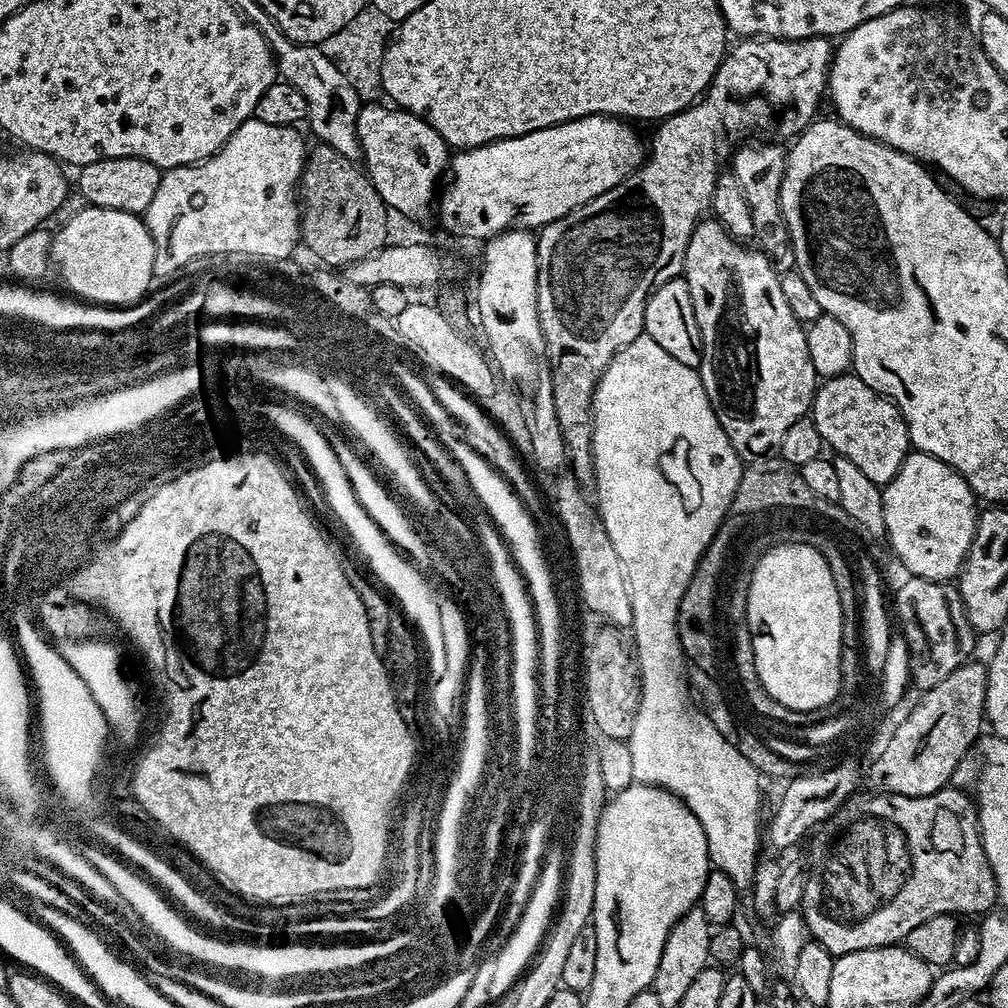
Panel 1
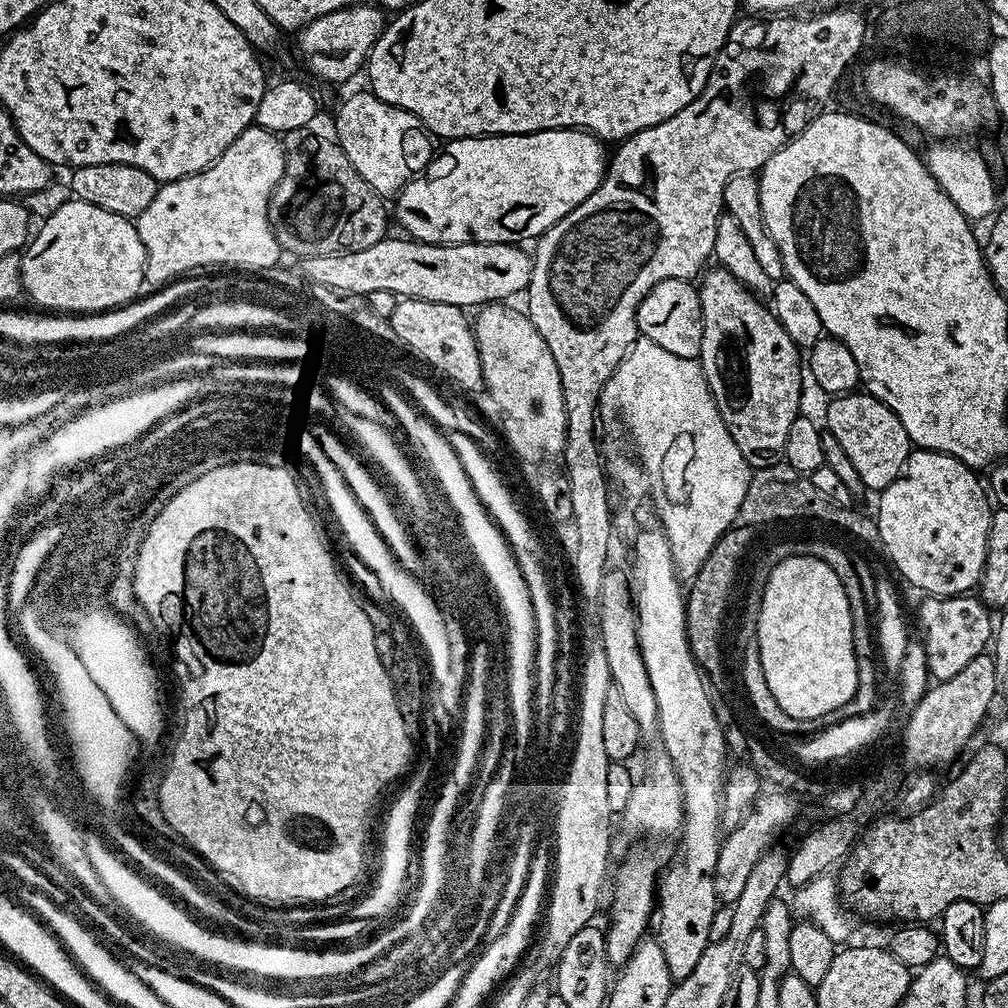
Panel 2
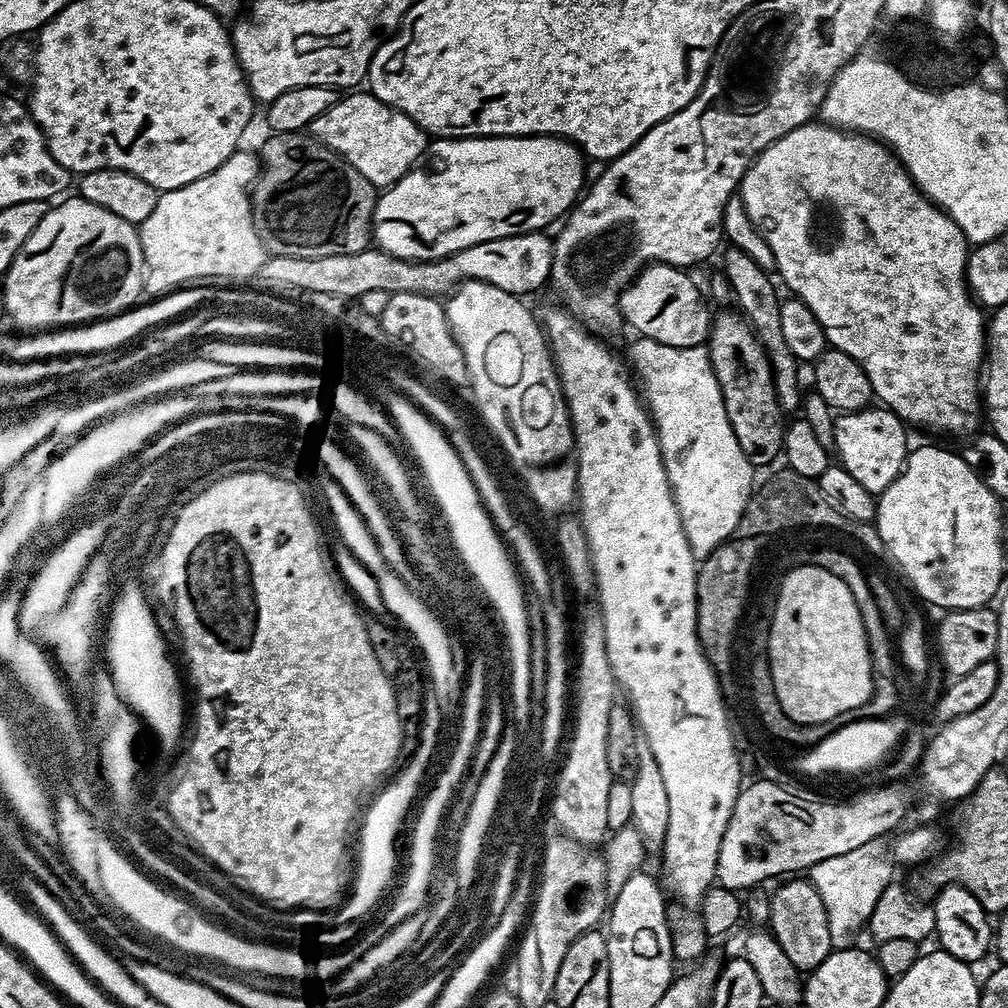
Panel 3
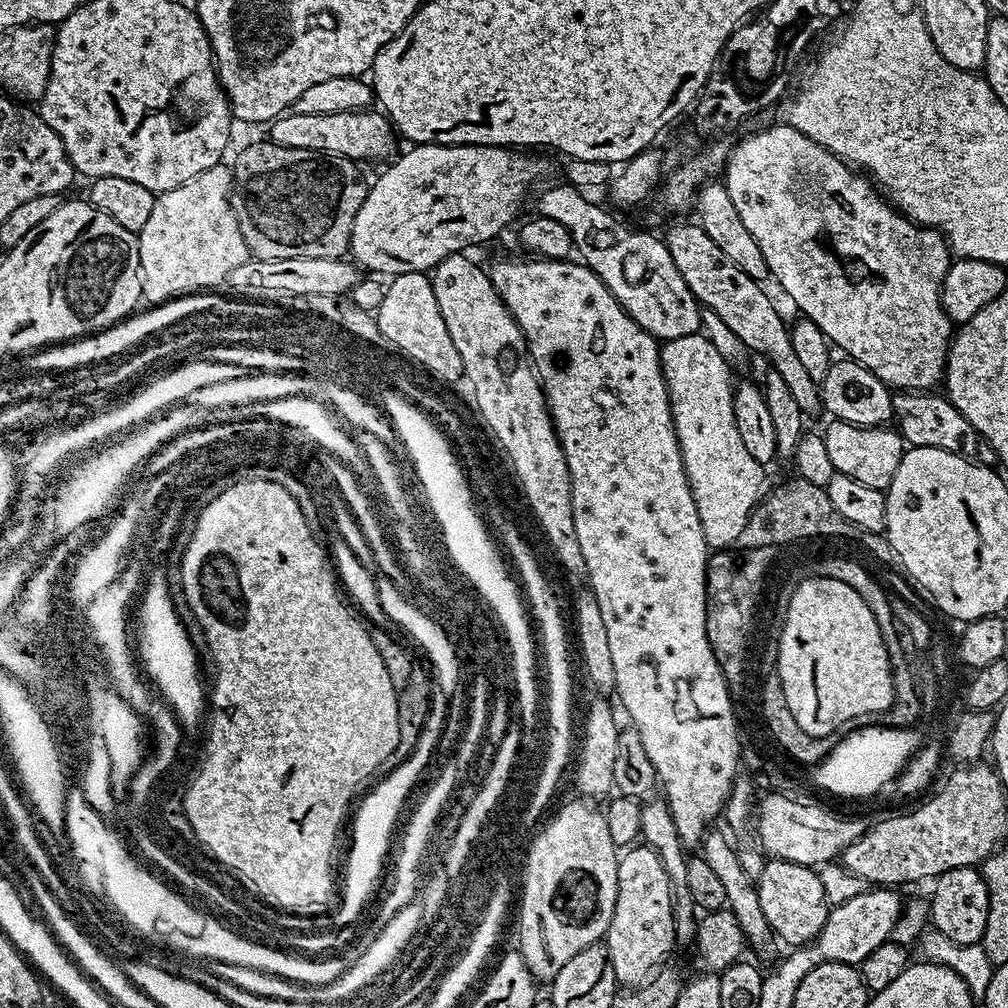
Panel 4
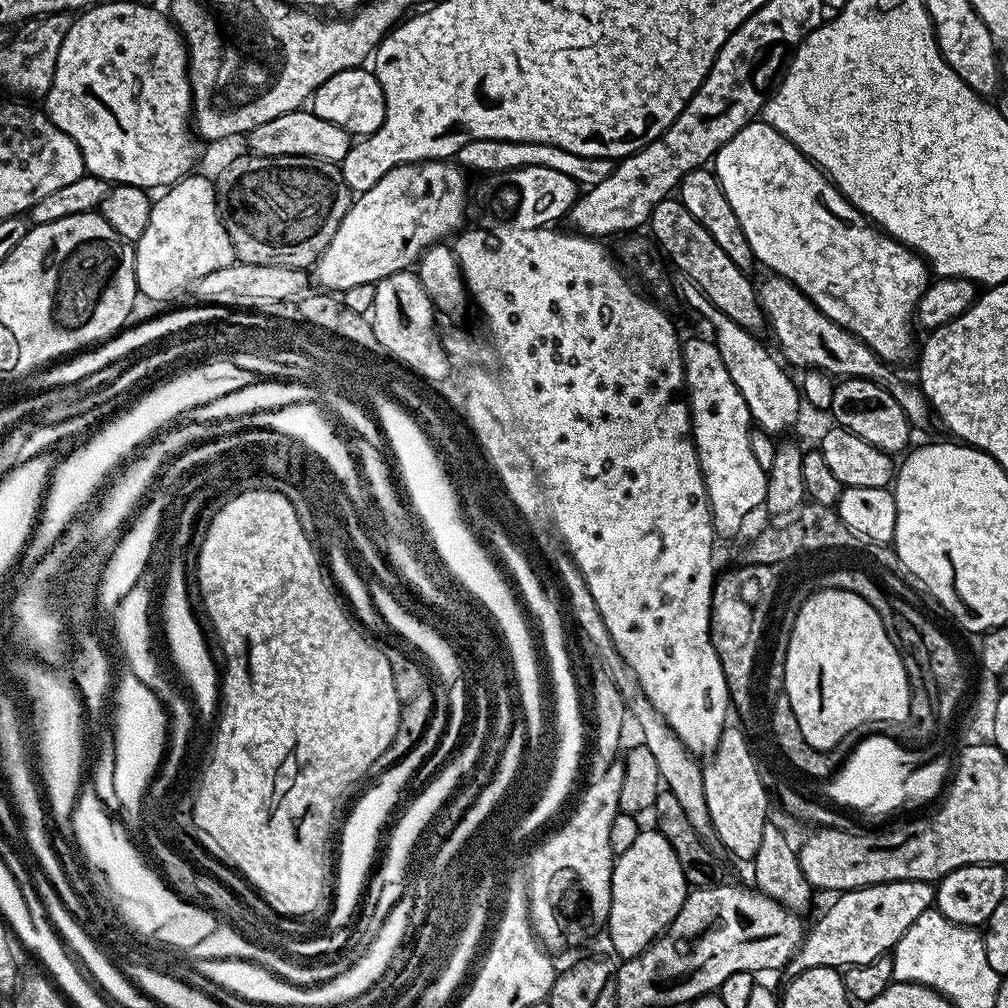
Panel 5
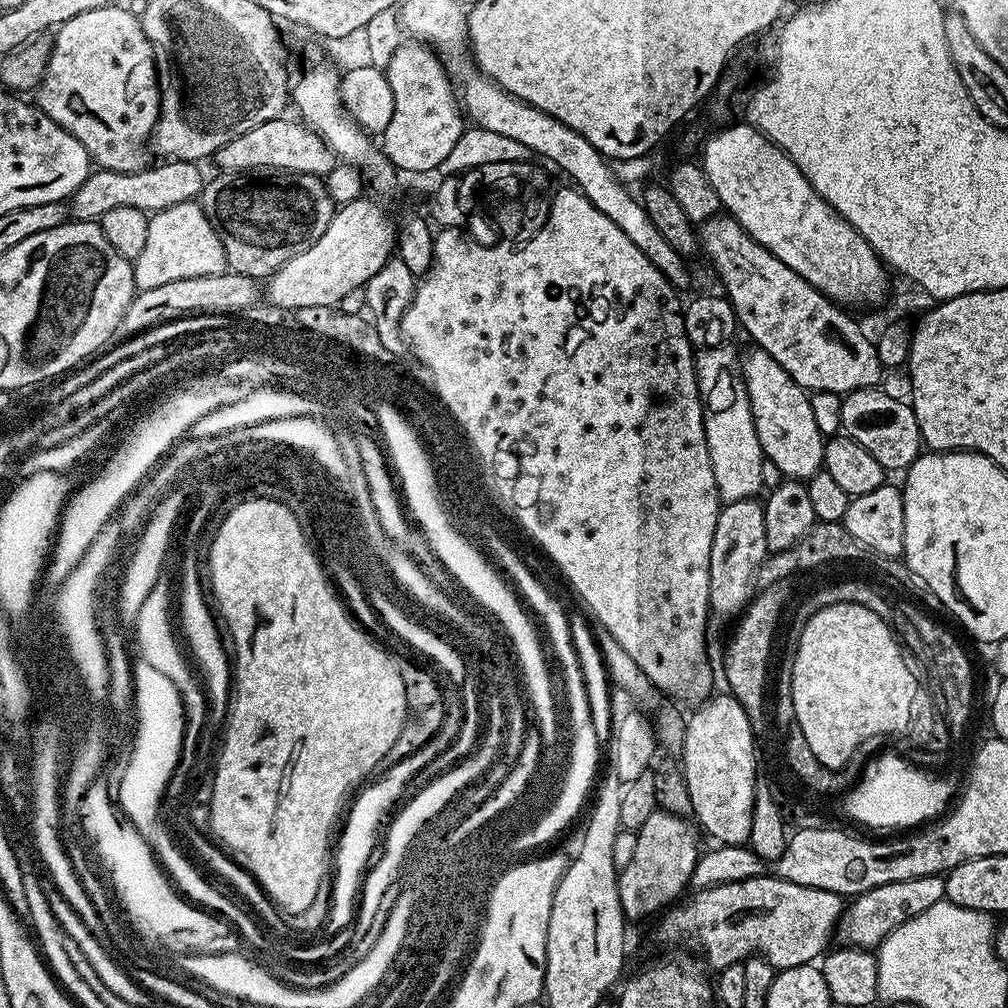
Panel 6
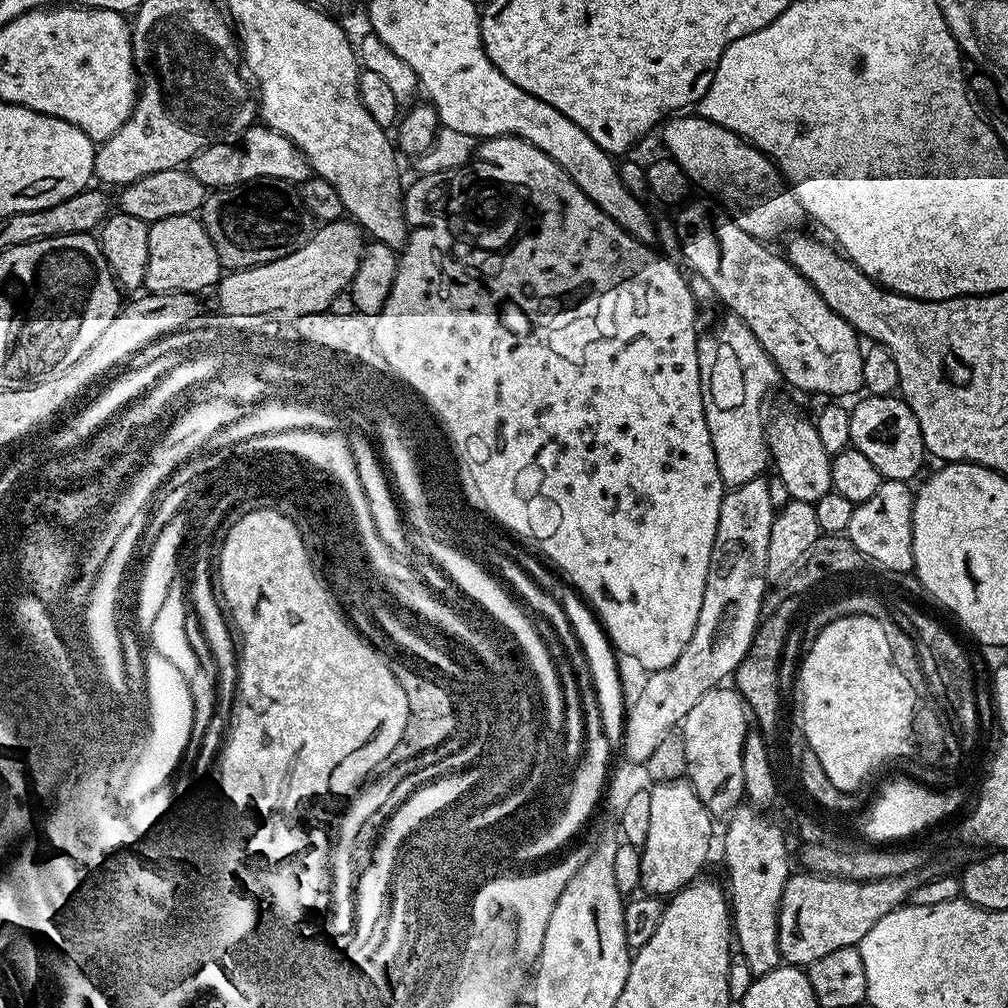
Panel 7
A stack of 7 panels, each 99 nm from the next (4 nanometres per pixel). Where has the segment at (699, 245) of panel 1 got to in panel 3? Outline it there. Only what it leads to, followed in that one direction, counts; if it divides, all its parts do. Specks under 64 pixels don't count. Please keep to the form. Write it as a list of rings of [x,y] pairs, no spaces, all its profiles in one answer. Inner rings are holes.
[[[724,312],[711,321],[706,347],[738,446],[742,446],[749,462],[767,460],[772,464],[782,452],[786,416],[776,401],[772,367],[760,339],[743,315],[732,312]]]

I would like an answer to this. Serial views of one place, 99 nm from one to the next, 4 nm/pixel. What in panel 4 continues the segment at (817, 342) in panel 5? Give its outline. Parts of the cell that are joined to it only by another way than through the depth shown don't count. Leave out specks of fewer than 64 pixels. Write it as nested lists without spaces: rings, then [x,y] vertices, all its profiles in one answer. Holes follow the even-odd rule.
[[[900,390],[892,398],[893,417],[897,429],[909,447],[942,449],[958,453],[977,463],[989,466],[997,463],[996,452],[981,437],[974,426],[943,395],[924,390]]]

